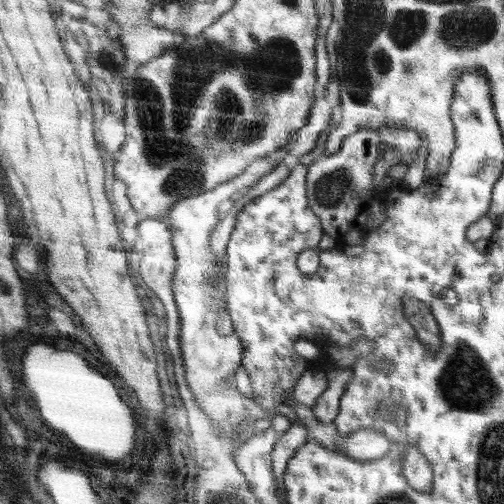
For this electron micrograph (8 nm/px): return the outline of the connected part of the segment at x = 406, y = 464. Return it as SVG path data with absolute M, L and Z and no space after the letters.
M408 447L405 450L401 469L410 488L421 493L431 490L434 474L429 462L416 447Z

